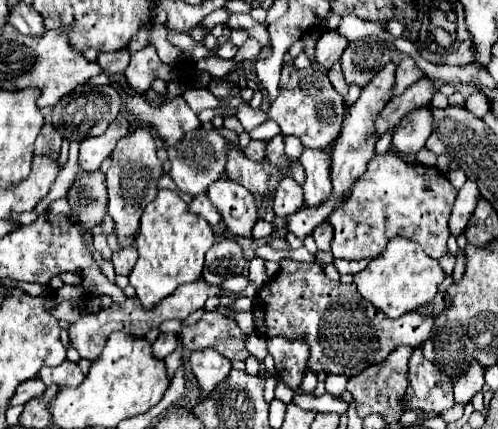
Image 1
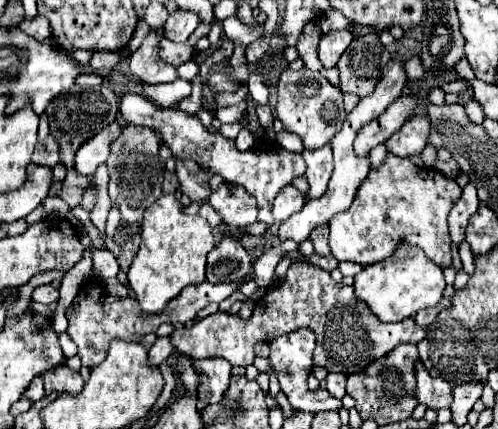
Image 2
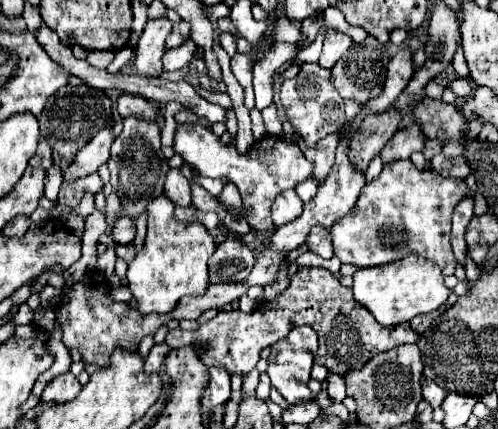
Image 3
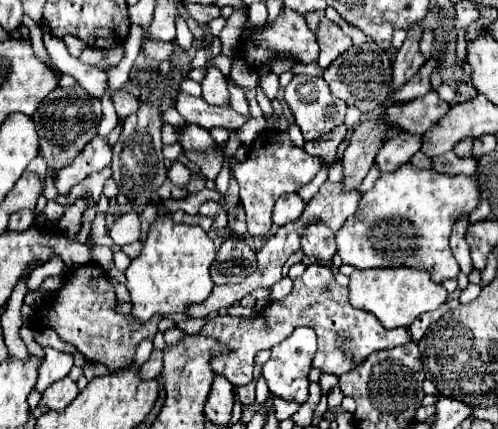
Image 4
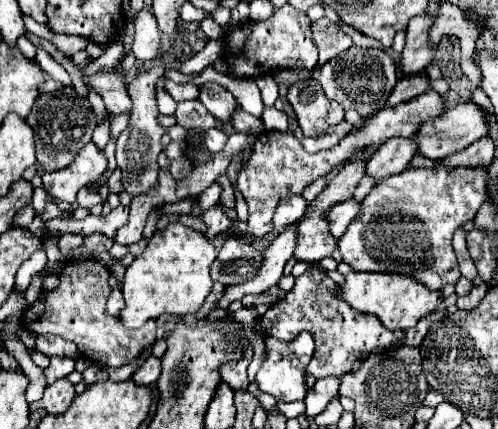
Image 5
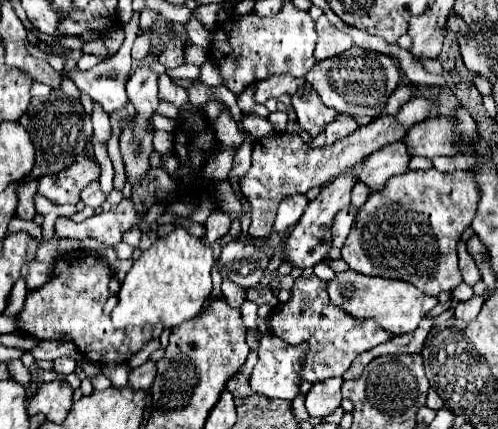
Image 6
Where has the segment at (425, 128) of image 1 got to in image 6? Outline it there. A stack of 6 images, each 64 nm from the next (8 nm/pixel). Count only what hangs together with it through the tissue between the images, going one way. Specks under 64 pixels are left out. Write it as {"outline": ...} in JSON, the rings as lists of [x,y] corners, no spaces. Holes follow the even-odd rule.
{"outline":[[[404,142],[384,146],[364,162],[358,180],[366,184],[370,192],[380,192],[392,176],[404,174],[408,170],[408,162],[410,156],[406,152]]]}

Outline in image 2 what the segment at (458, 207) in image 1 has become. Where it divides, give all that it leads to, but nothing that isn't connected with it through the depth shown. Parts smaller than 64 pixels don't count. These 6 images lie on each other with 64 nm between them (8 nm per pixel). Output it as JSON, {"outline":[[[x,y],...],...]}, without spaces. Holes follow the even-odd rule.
{"outline":[[[468,184],[460,196],[460,200],[454,204],[448,222],[450,222],[450,238],[456,246],[460,246],[460,242],[464,240],[464,230],[468,226],[470,216],[480,208],[480,200],[476,194],[474,184]]]}

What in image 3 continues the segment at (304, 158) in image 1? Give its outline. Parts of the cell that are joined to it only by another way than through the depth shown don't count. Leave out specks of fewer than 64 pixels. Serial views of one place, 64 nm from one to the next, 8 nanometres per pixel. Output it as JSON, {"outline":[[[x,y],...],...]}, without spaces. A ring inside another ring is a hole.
{"outline":[[[334,132],[332,136],[326,136],[324,140],[320,140],[320,144],[316,144],[304,152],[304,156],[316,164],[314,178],[318,182],[324,182],[328,172],[334,166],[334,152],[336,152],[338,140],[340,140],[340,132]]]}

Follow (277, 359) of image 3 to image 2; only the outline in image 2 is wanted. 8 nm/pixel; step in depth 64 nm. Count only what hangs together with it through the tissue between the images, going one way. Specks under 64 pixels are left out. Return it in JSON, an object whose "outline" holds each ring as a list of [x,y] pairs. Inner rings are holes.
{"outline":[[[300,328],[296,332],[290,332],[286,336],[280,336],[276,340],[270,342],[270,364],[272,364],[272,370],[280,382],[280,388],[282,392],[286,394],[288,402],[296,408],[296,410],[304,410],[304,412],[322,412],[322,410],[338,410],[342,406],[342,402],[334,396],[330,396],[330,393],[326,389],[319,388],[316,391],[310,390],[307,384],[307,378],[311,373],[313,367],[313,352],[314,346],[316,346],[316,336],[310,328]]]}

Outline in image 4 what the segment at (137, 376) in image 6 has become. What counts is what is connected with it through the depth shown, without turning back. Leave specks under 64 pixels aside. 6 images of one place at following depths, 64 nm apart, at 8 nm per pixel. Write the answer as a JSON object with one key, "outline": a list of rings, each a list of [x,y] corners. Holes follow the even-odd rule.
{"outline":[[[154,350],[150,360],[138,370],[138,376],[144,380],[154,380],[160,376],[160,372],[162,372],[162,352]]]}

